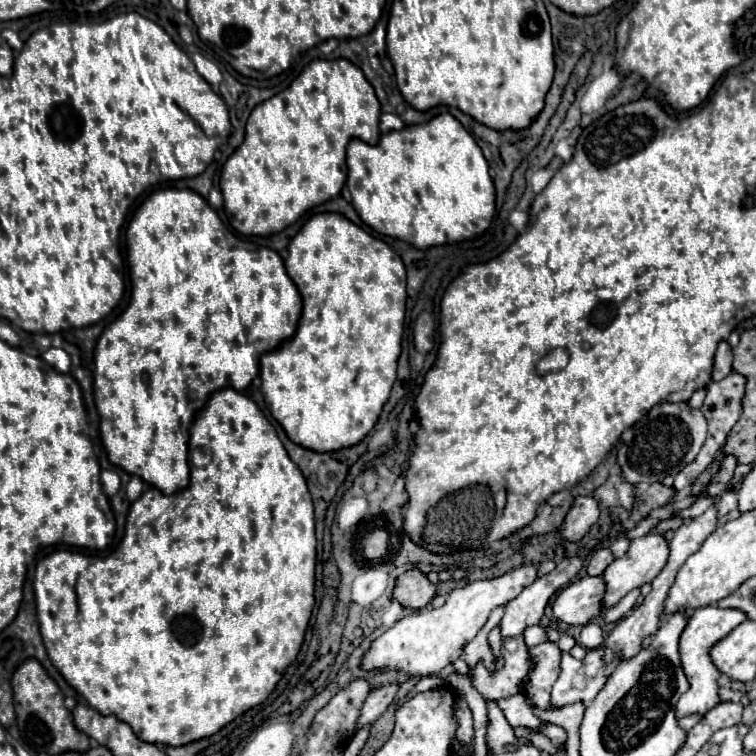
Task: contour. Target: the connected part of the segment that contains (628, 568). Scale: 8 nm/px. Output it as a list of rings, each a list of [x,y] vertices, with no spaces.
[[[652,531],[652,533],[644,535],[644,537],[632,539],[630,541],[630,549],[626,551],[626,555],[622,559],[616,559],[604,571],[604,581],[606,581],[606,597],[604,597],[604,603],[606,603],[606,607],[616,605],[632,589],[638,589],[644,583],[652,583],[652,579],[658,575],[658,571],[662,571],[662,567],[666,565],[668,555],[670,555],[670,545],[668,545],[668,541],[666,541],[666,537],[662,533]]]

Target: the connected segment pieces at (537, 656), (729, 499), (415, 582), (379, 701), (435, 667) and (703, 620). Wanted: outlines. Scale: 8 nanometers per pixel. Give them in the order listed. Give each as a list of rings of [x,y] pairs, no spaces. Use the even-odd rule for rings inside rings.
[[[544,641],[536,647],[530,647],[532,671],[528,673],[524,695],[532,699],[534,707],[540,707],[546,711],[558,709],[550,703],[550,691],[560,673],[560,655],[562,655],[560,647],[552,641]]]
[[[728,493],[728,495],[722,495],[722,499],[720,499],[720,503],[718,503],[718,511],[720,511],[720,515],[724,517],[724,515],[728,515],[730,511],[734,511],[738,507],[738,499],[736,499],[736,495],[734,493]]]
[[[408,569],[396,579],[394,599],[404,607],[422,609],[426,607],[438,591],[438,585],[432,583],[420,569]]]
[[[392,683],[392,685],[384,685],[384,687],[374,689],[374,691],[368,695],[368,699],[366,699],[366,703],[364,703],[362,711],[360,711],[358,727],[364,727],[364,725],[368,725],[368,723],[374,723],[374,721],[386,711],[386,707],[392,703],[398,687],[400,687],[398,683]]]
[[[524,563],[500,577],[472,581],[466,587],[454,589],[442,607],[406,615],[382,637],[378,637],[364,655],[364,669],[396,667],[408,675],[420,677],[440,671],[462,655],[464,647],[480,633],[494,609],[506,607],[528,585],[532,585],[532,563]]]
[[[706,605],[706,607],[698,607],[690,613],[690,621],[680,637],[680,659],[682,659],[682,667],[684,673],[690,681],[690,691],[684,693],[676,705],[676,715],[678,719],[690,713],[700,713],[704,715],[706,711],[710,711],[714,705],[720,703],[720,695],[718,695],[718,679],[720,679],[720,671],[718,667],[714,667],[712,659],[710,659],[710,647],[714,647],[714,643],[718,643],[718,639],[724,639],[730,631],[734,631],[734,627],[738,627],[742,621],[746,621],[746,613],[738,611],[738,609],[720,609],[716,605]]]

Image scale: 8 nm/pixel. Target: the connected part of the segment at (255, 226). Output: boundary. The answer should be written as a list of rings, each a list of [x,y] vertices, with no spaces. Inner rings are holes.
[[[316,59],[304,67],[300,77],[282,93],[260,103],[248,117],[242,147],[226,161],[220,191],[230,225],[244,237],[276,235],[296,223],[306,211],[340,195],[346,181],[346,147],[352,137],[378,143],[380,103],[364,73],[348,59]]]

